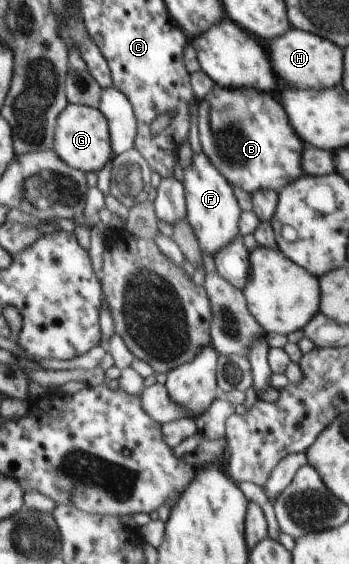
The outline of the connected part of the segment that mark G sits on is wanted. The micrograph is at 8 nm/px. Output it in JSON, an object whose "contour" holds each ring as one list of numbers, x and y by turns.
{"contour":[[68,104,57,117,52,150,69,167,83,173,98,172,111,157,111,133,108,121,98,108,84,104]]}

